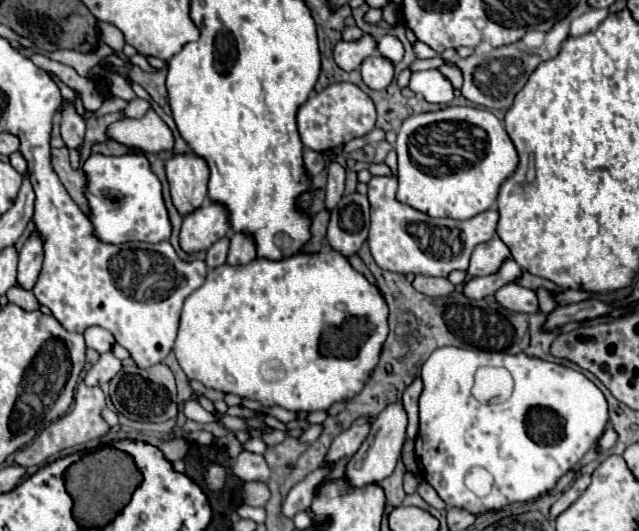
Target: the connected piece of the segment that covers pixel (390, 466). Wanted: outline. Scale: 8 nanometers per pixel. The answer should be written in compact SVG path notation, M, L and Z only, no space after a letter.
M402 401L390 403L372 423L370 435L366 437L366 441L362 443L362 447L354 453L354 457L350 457L348 467L346 467L346 477L350 479L350 483L354 487L362 487L362 485L370 485L370 483L378 483L382 479L386 479L388 475L392 475L400 453L402 453L402 445L406 441L406 425L408 425L408 417L406 417L406 409L402 409Z

